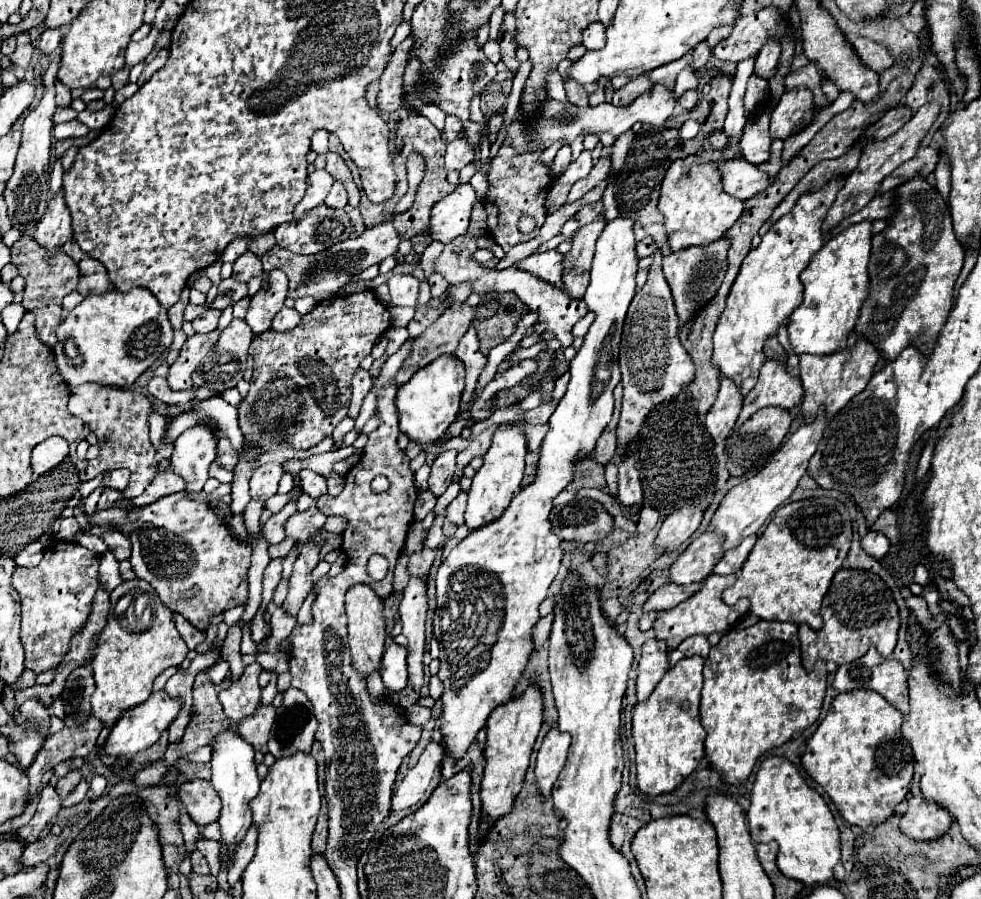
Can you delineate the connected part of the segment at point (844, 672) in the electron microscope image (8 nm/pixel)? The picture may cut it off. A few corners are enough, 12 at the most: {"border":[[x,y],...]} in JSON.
{"border":[[872,645],[838,667],[834,689],[870,689],[908,715],[906,671]]}

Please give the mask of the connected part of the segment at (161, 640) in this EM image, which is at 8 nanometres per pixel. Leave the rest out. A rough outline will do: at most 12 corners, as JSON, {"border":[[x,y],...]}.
{"border":[[146,581],[112,591],[92,715],[112,727],[188,653]]}

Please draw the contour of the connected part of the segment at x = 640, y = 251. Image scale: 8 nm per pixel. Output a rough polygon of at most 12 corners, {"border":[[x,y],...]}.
{"border":[[644,237],[636,243],[636,255],[648,257],[652,255],[654,241]]}

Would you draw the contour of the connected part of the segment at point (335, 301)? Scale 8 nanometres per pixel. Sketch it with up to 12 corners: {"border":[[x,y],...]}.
{"border":[[372,291],[320,301],[250,345],[240,429],[310,449],[388,331]]}

